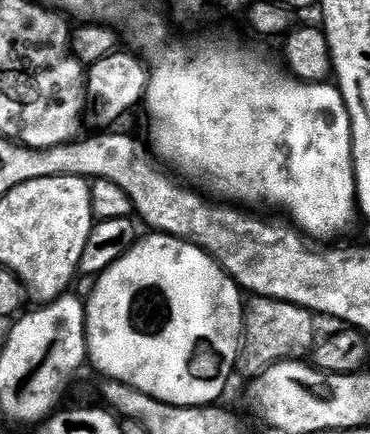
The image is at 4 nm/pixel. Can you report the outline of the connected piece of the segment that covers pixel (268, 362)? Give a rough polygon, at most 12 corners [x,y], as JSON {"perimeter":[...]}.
{"perimeter":[[277,298],[244,307],[242,370],[307,359],[317,315]]}

